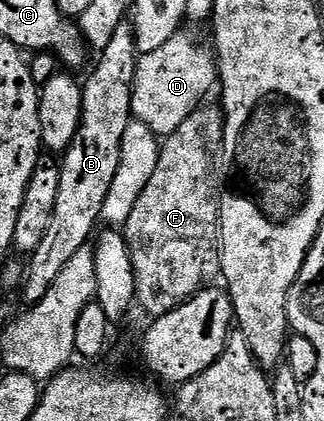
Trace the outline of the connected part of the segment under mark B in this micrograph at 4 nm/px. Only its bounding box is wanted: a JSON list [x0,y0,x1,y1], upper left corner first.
[21,21,141,305]

